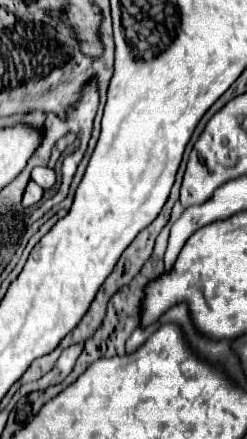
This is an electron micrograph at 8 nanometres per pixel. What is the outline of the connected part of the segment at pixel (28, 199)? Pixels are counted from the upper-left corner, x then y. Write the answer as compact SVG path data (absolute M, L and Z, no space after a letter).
M29 181L29 183L27 183L27 191L23 193L21 205L23 205L23 207L31 207L33 203L41 201L41 197L43 197L43 189L41 189L35 181Z

